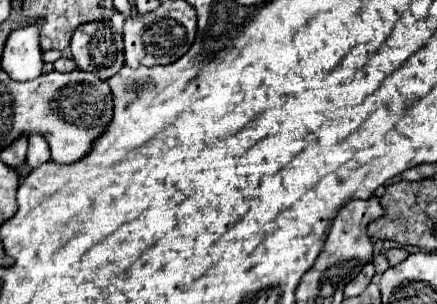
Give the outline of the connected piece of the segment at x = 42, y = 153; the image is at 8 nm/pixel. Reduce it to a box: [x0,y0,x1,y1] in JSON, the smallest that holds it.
[25,134,51,168]

